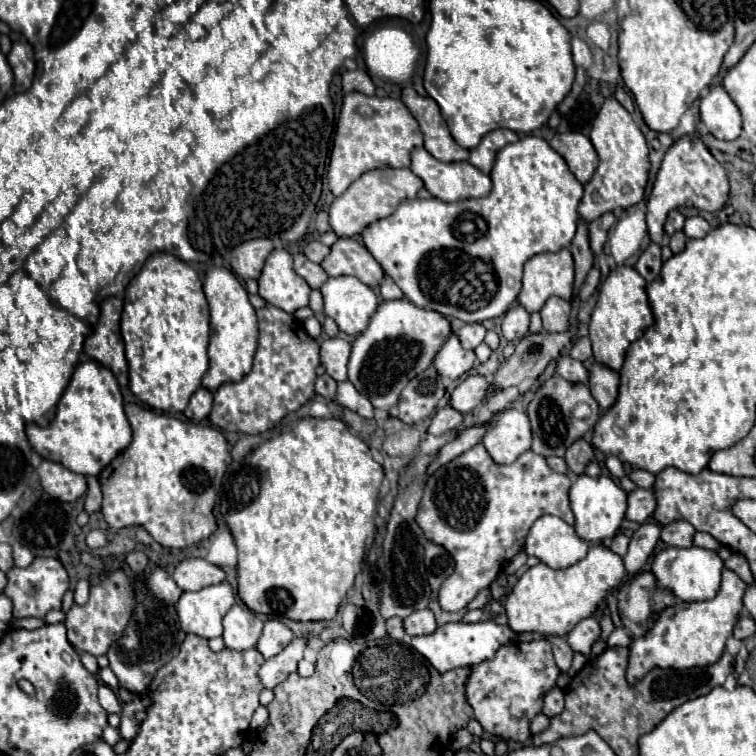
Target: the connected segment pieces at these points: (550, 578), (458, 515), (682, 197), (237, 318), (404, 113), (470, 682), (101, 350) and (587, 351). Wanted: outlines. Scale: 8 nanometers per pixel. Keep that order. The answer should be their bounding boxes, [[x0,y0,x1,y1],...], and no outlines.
[[504,546,626,636],[416,444,574,612],[646,132,730,244],[202,268,258,390],[328,92,420,196],[466,638,560,742],[84,296,128,386],[570,338,592,362]]

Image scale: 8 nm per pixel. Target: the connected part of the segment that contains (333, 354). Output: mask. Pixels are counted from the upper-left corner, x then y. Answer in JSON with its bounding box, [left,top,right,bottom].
[320,338,350,382]

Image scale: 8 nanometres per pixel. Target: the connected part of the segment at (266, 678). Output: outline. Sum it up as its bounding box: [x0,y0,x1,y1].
[258,636,308,688]

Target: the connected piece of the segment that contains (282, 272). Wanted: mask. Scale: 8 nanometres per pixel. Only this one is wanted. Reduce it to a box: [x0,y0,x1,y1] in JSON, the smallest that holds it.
[258,250,308,314]

